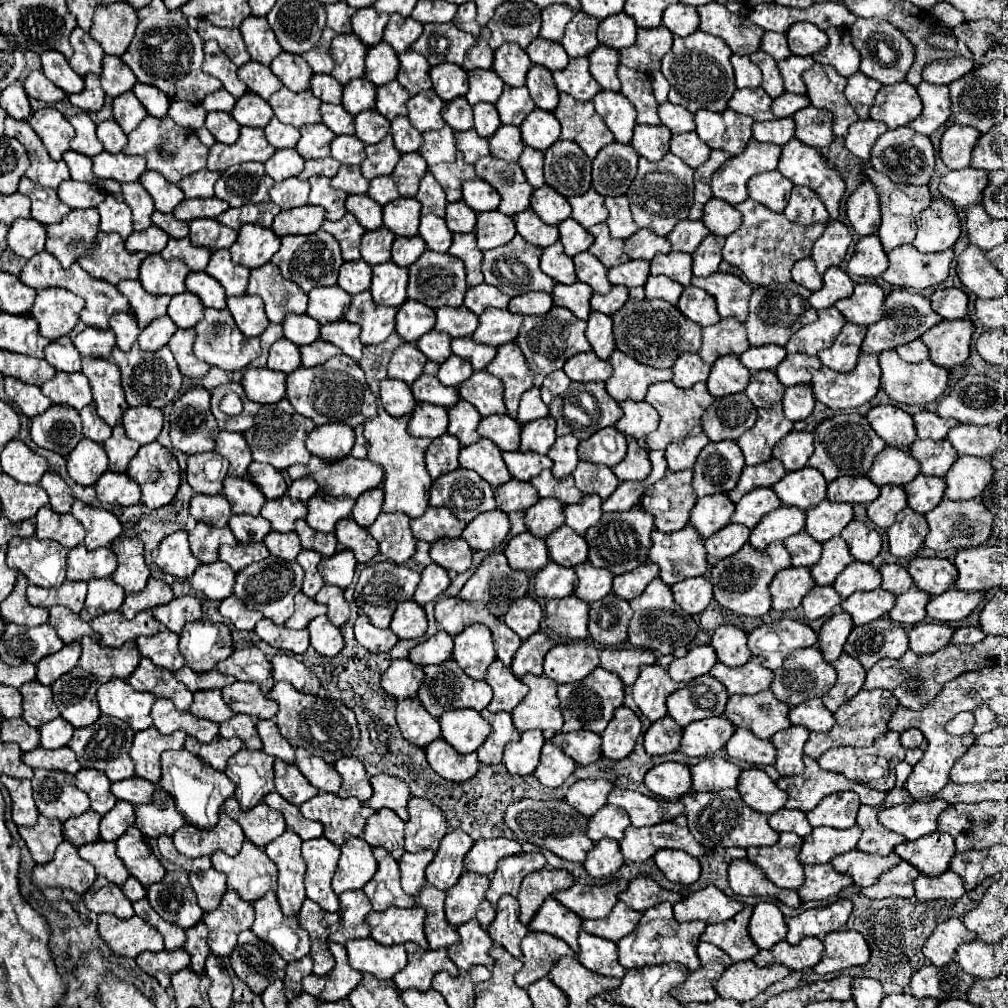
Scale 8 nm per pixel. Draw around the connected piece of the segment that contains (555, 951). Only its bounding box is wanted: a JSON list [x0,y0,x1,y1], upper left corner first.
[516,933,574,989]

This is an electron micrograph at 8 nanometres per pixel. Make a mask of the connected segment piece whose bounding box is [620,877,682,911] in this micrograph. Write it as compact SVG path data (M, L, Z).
M638 877L632 879L628 889L620 895L620 901L624 901L628 907L632 907L634 911L646 911L650 907L656 907L664 901L670 901L672 905L678 903L682 899L680 893L674 891L666 891L662 889L654 879L650 877Z

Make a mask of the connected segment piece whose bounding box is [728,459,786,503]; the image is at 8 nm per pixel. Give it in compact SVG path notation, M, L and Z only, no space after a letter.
M770 459L766 463L758 463L752 467L744 467L738 485L734 487L734 491L728 497L732 503L738 503L742 499L742 495L746 495L748 491L758 489L758 487L772 487L784 475L786 475L786 469L776 459Z

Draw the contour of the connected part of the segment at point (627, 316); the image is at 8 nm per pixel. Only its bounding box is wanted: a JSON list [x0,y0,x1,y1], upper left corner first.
[612,299,702,367]

